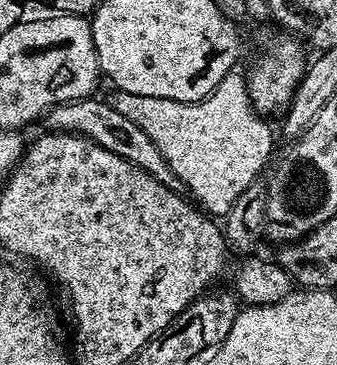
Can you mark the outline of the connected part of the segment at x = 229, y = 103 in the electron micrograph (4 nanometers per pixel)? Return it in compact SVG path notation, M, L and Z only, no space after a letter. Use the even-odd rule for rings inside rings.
M235 74L226 75L198 103L141 97L118 89L109 95L117 113L149 133L153 145L161 149L161 157L169 161L169 169L181 177L186 194L211 217L229 214L237 199L253 187L263 166L265 171L273 159L270 122L251 104L246 78Z

